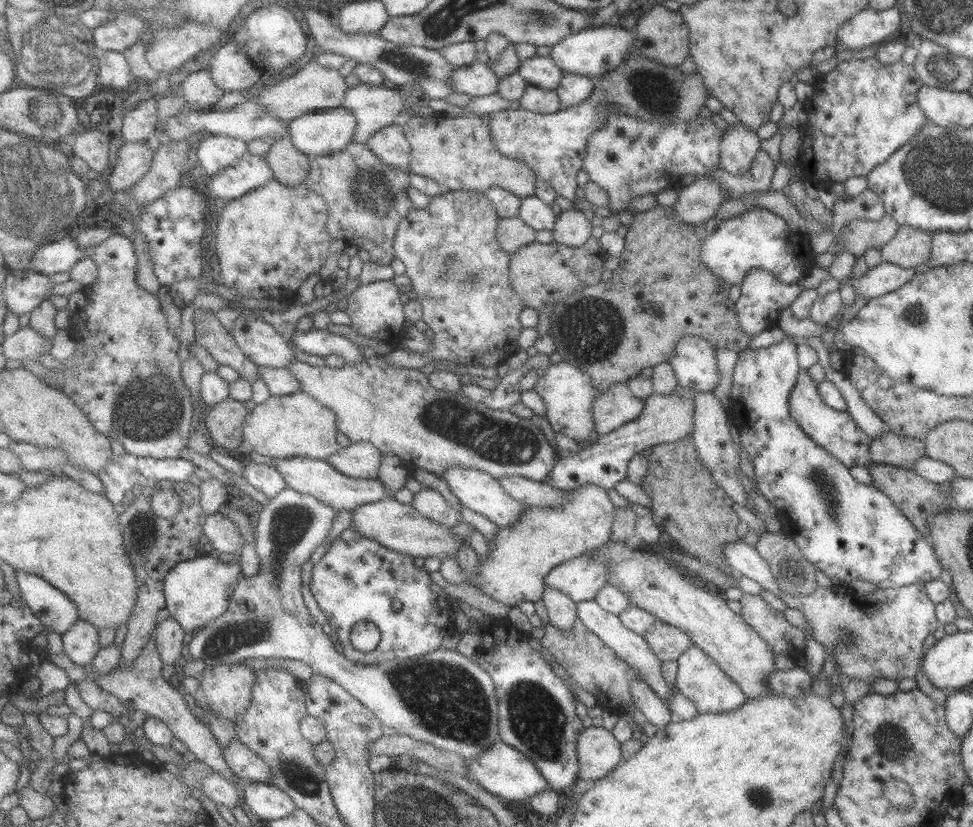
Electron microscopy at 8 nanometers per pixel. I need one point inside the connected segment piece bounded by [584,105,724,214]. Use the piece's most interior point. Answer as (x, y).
(628, 158)

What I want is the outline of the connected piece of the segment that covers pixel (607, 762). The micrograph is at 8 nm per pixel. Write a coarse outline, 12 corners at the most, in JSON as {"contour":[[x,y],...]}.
{"contour":[[592,726],[580,736],[580,774],[590,783],[623,761],[612,732]]}

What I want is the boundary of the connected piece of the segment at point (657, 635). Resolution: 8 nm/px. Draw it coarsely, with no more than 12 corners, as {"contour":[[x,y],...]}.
{"contour":[[661,621],[643,638],[662,663],[690,645],[686,633]]}

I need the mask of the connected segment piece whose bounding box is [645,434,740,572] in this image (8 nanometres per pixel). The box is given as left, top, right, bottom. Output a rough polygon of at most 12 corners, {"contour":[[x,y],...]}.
{"contour":[[691,434],[654,445],[651,519],[686,554],[733,572],[735,502]]}

